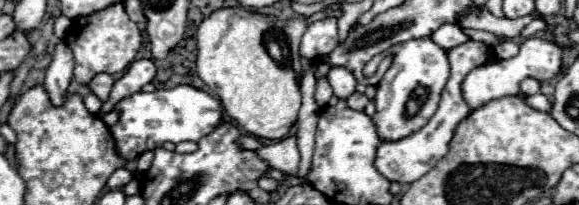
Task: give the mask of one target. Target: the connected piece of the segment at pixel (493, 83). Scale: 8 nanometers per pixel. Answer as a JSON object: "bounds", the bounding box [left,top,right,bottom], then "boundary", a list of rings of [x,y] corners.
{"bounds":[461,37,563,110],"boundary":[[[530,37],[523,42],[519,47],[519,53],[508,60],[499,60],[495,64],[485,64],[485,68],[473,68],[463,84],[461,84],[461,92],[463,92],[463,98],[467,102],[467,106],[471,110],[491,102],[491,100],[499,100],[499,98],[505,98],[505,96],[515,96],[519,94],[519,82],[523,78],[537,78],[537,80],[551,80],[555,78],[559,72],[561,72],[561,66],[563,66],[563,52],[561,48],[545,39],[538,37]]]}

